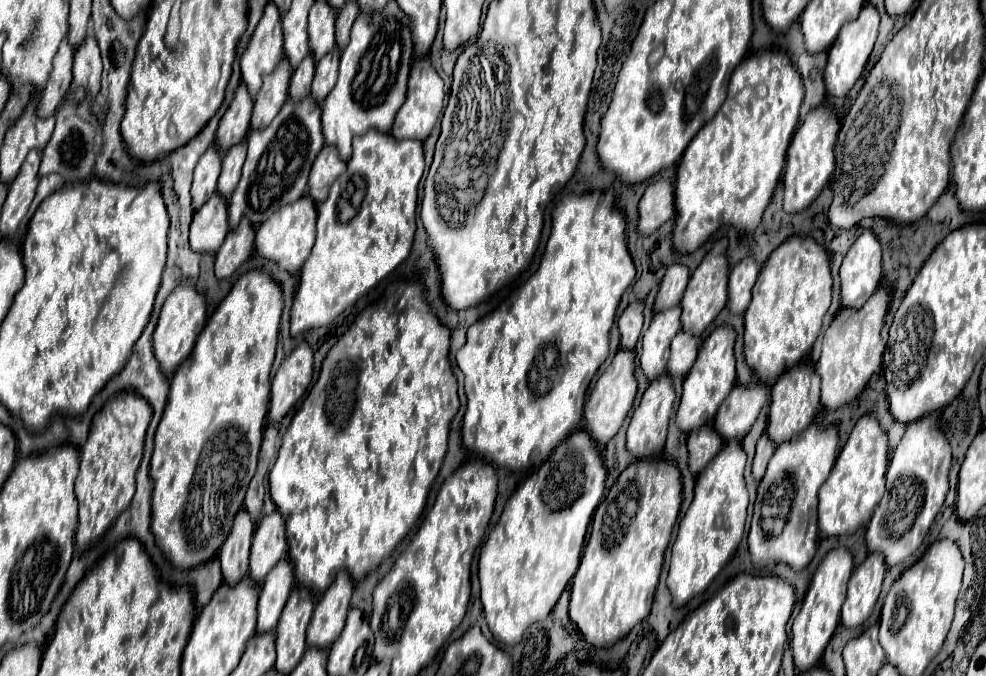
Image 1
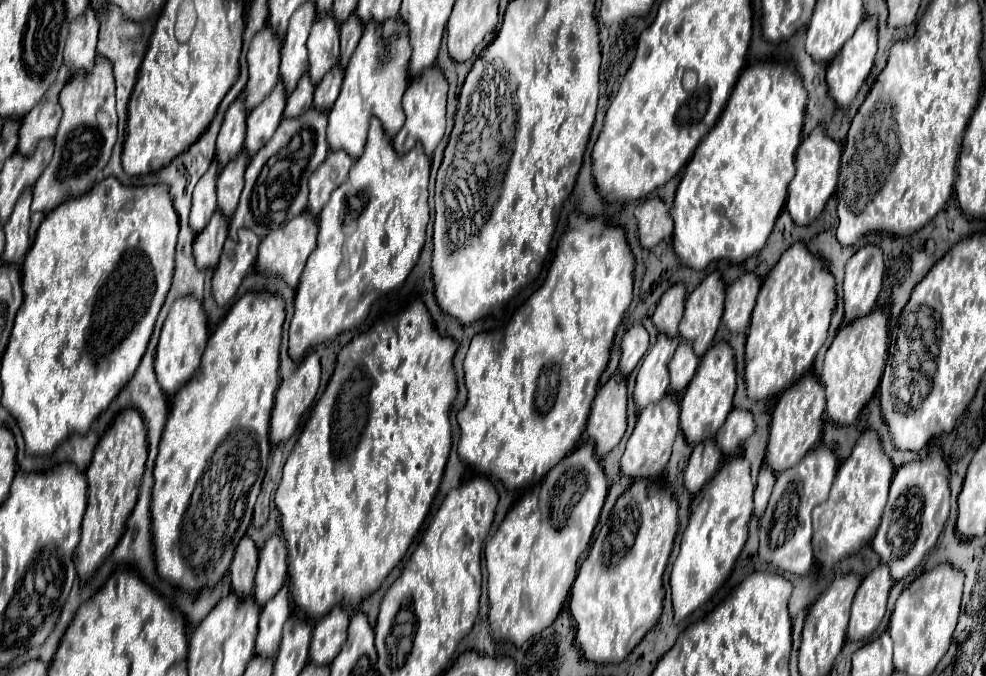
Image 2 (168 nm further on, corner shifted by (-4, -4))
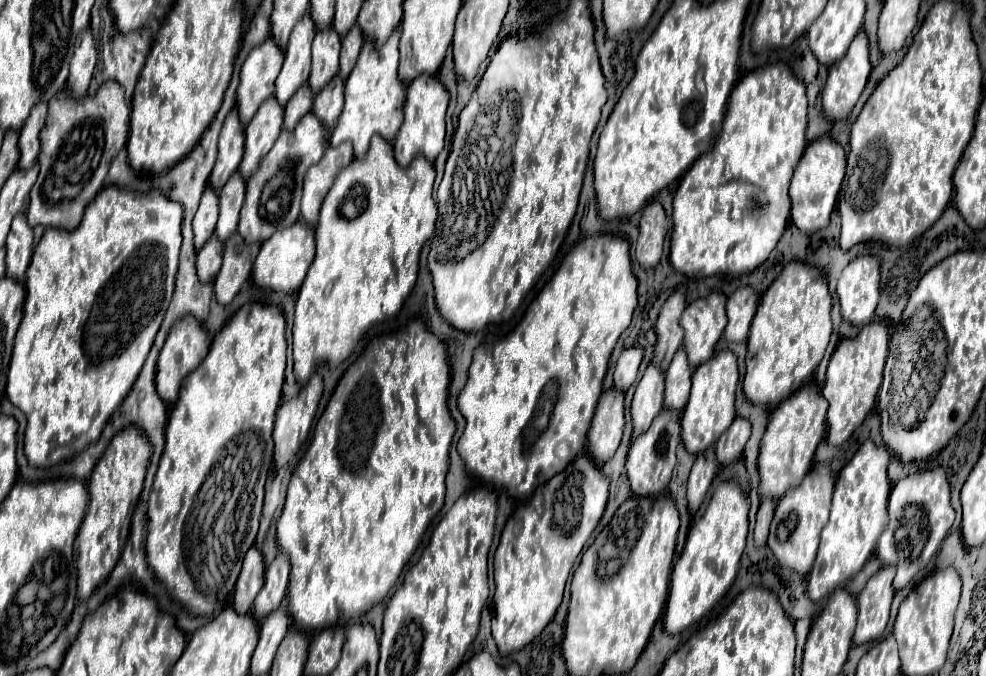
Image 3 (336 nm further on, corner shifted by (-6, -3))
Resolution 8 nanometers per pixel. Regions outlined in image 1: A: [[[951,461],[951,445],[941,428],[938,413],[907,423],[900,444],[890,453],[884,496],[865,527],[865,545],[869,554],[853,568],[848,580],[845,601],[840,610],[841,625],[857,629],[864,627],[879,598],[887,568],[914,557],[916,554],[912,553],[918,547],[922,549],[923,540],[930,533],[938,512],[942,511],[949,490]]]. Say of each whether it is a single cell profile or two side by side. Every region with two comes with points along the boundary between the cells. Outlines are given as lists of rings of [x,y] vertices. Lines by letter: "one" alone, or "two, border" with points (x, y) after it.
A: two, border (869, 552), (878, 551), (884, 557), (887, 567)

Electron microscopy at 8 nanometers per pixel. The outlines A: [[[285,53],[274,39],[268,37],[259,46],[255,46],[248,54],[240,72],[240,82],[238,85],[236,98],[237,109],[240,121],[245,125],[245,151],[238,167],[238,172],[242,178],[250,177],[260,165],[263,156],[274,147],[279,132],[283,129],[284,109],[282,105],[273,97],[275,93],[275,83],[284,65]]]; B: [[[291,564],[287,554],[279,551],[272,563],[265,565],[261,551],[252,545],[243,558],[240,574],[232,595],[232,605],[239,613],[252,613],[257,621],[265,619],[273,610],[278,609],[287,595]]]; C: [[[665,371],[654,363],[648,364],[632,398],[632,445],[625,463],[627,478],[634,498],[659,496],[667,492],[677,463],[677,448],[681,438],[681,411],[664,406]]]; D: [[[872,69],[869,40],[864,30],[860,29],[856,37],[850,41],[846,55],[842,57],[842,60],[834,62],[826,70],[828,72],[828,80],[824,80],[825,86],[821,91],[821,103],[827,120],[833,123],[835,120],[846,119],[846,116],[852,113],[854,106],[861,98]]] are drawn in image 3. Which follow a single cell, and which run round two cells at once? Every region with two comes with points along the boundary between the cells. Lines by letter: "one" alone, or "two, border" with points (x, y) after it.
A: two, border (272, 97), (268, 97), (257, 108), (249, 122), (245, 125)
B: two, border (266, 566), (264, 568), (263, 583), (253, 599), (251, 612)
C: two, border (664, 408), (641, 433), (632, 439)
D: one

